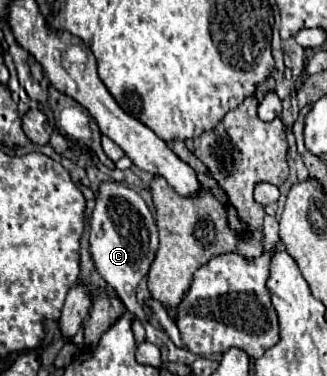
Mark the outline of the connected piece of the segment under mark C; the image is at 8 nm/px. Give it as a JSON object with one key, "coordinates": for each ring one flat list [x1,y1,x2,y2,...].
{"coordinates":[[111,180,101,182,95,200,95,210,91,214,89,246,95,260,95,268,99,270,103,280,115,288,125,308,133,312,137,320,149,322,147,312,135,298,135,288,141,282,141,278,149,272,149,266,155,258,155,250,159,246,157,226,145,200,125,184]]}

